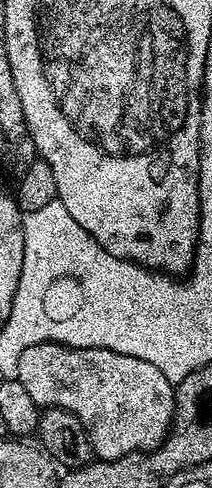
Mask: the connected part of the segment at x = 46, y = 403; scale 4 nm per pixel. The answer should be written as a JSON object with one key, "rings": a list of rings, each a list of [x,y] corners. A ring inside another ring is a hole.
{"rings":[[[40,342],[31,348],[27,348],[23,352],[23,356],[19,356],[16,379],[19,384],[23,384],[23,388],[27,388],[27,392],[31,395],[31,400],[35,400],[38,408],[66,410],[75,416],[79,416],[79,420],[89,437],[89,443],[94,455],[102,462],[114,462],[116,458],[122,458],[128,454],[140,454],[147,450],[154,450],[155,447],[165,441],[173,424],[174,383],[169,382],[167,376],[163,376],[163,372],[159,372],[159,368],[155,368],[155,364],[147,364],[147,360],[135,360],[135,356],[123,356],[123,352],[111,352],[107,348],[64,346],[62,342]]]}

